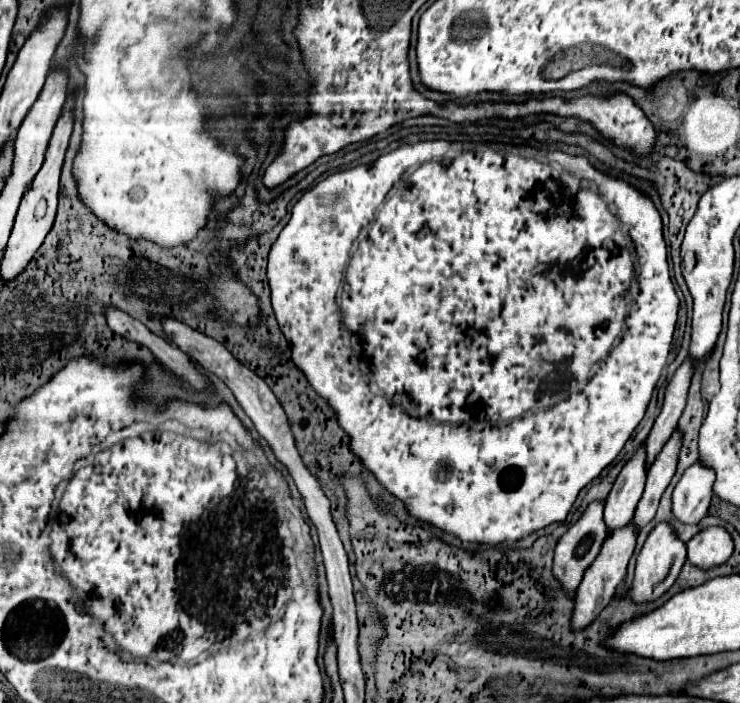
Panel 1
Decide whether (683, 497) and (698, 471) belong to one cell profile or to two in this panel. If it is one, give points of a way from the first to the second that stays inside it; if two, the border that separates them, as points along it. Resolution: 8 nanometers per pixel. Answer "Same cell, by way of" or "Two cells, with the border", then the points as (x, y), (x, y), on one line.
Same cell, by way of (679, 495)

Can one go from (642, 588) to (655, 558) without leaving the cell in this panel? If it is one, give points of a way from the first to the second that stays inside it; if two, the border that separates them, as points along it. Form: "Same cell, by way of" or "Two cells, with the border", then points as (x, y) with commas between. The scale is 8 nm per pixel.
Same cell, by way of (646, 572)

